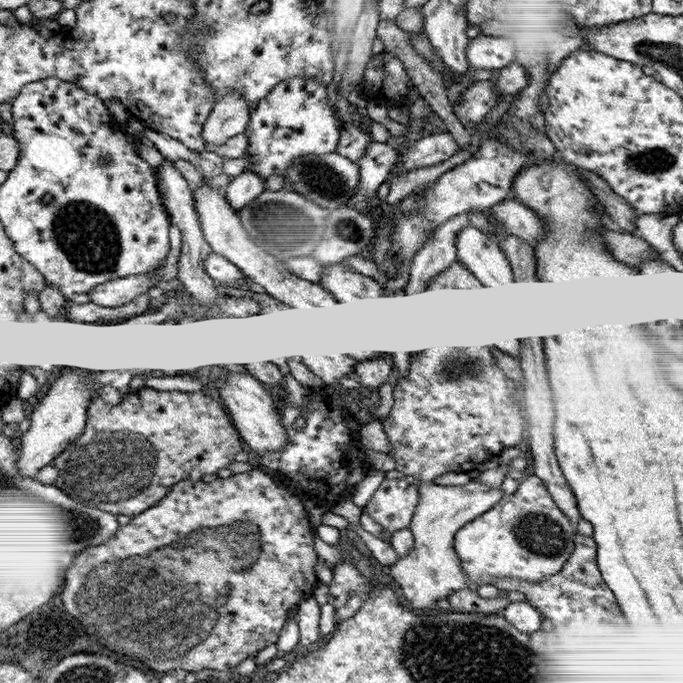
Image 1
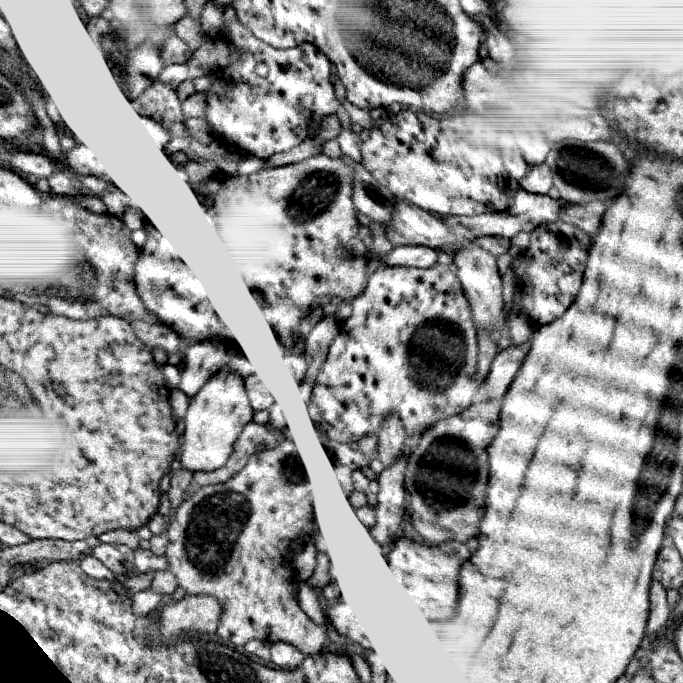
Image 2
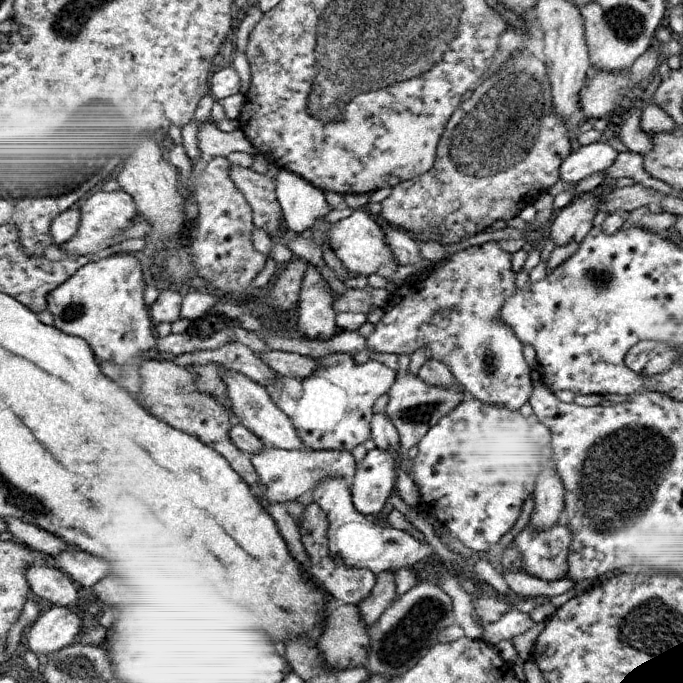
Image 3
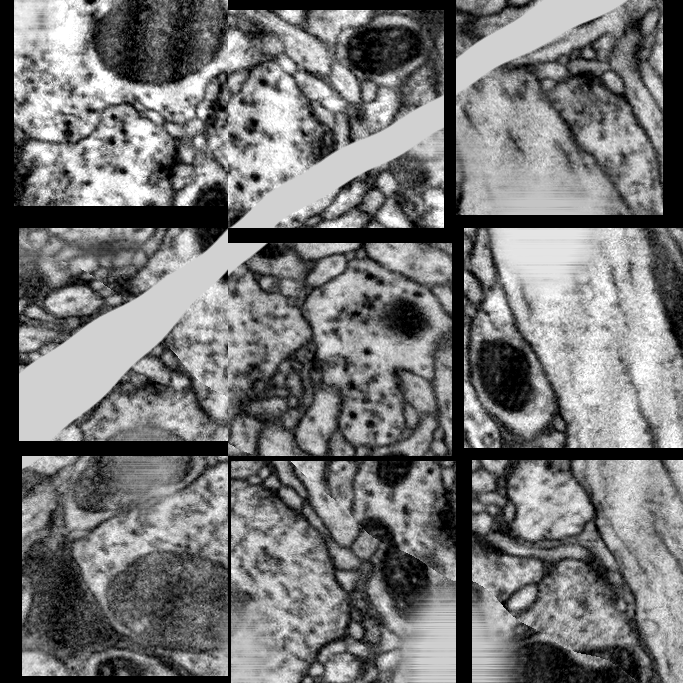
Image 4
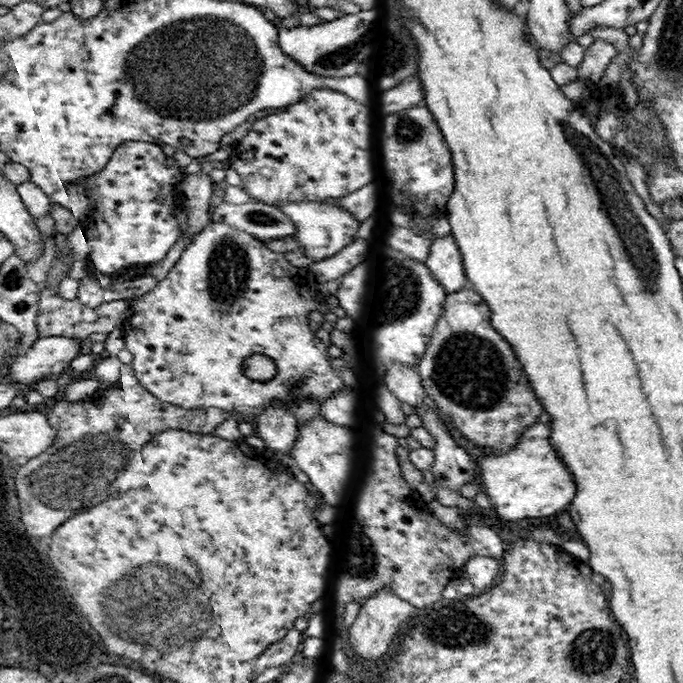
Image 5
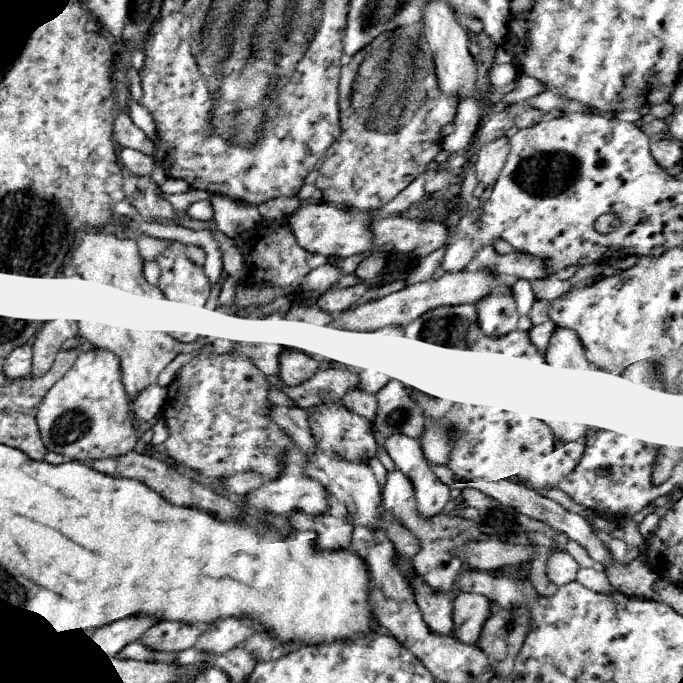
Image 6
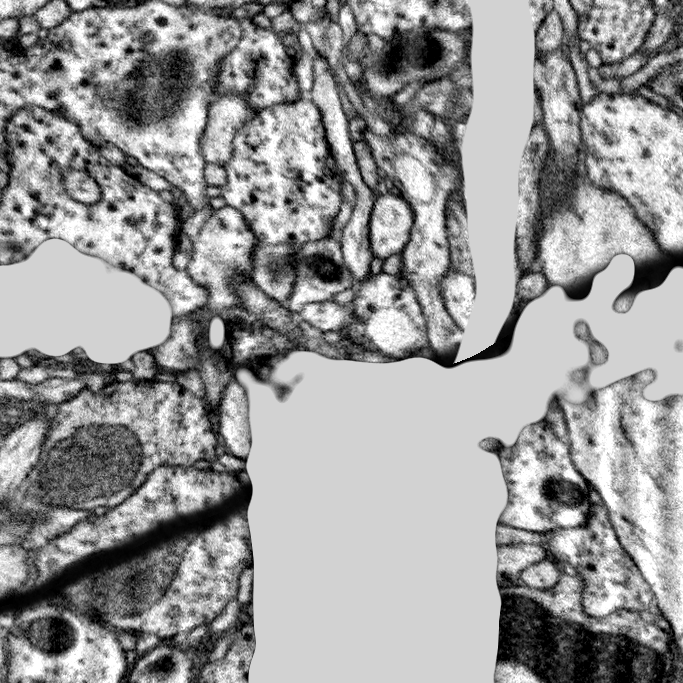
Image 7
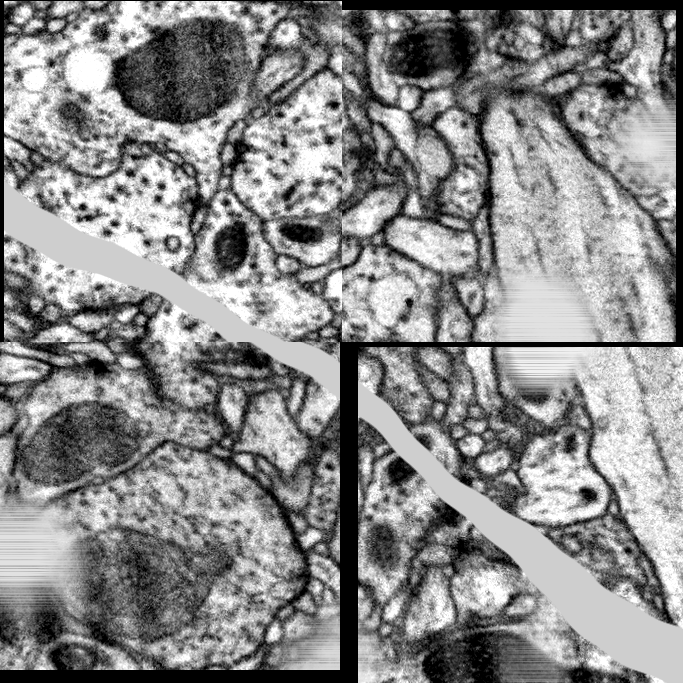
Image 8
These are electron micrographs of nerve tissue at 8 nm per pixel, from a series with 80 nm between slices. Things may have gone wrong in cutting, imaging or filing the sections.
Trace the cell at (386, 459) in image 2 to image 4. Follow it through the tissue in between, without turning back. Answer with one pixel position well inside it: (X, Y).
(419, 394)

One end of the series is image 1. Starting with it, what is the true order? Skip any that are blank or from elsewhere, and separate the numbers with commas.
1, 6, 7, 3, 8, 4, 2, 5

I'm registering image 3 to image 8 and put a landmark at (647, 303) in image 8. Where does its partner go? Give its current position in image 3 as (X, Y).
(100, 521)

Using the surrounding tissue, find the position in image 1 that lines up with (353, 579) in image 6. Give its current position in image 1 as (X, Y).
(526, 177)

